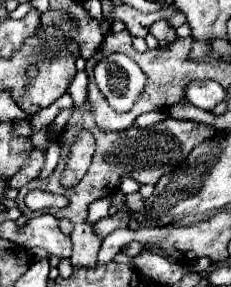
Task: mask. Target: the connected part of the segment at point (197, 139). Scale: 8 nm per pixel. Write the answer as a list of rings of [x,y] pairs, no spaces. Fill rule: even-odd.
[[[86,101],[80,107],[71,108],[71,118],[69,118],[67,124],[63,126],[63,132],[59,139],[61,147],[61,157],[55,168],[55,176],[49,176],[45,180],[33,180],[31,184],[27,184],[25,188],[19,190],[19,196],[17,196],[17,204],[19,204],[19,210],[31,220],[31,218],[37,218],[39,214],[43,212],[49,212],[53,214],[55,218],[67,218],[73,222],[73,254],[71,254],[71,262],[73,266],[95,266],[97,264],[97,254],[99,254],[99,248],[101,248],[101,238],[97,234],[93,234],[91,230],[91,224],[87,224],[87,206],[93,202],[93,200],[99,200],[99,198],[105,198],[105,196],[111,196],[119,184],[121,184],[121,178],[125,176],[131,176],[135,182],[139,184],[157,184],[159,178],[171,170],[175,170],[179,164],[183,164],[183,160],[189,156],[189,152],[201,144],[203,140],[209,140],[213,138],[215,134],[215,128],[211,126],[205,126],[205,124],[199,124],[199,122],[191,122],[191,120],[175,120],[175,118],[167,118],[163,122],[157,122],[155,126],[149,126],[149,128],[139,128],[139,126],[131,126],[123,132],[101,132],[94,122],[94,116],[92,109]],[[83,129],[93,132],[95,136],[95,142],[97,142],[97,148],[95,148],[95,154],[93,154],[93,162],[87,170],[87,174],[83,176],[83,180],[71,188],[71,190],[63,190],[61,186],[60,175],[63,172],[67,163],[67,154],[70,145],[76,140],[75,132]],[[31,188],[41,188],[41,190],[47,190],[47,192],[57,192],[57,194],[65,194],[69,198],[69,204],[65,208],[47,208],[47,210],[41,210],[41,212],[33,212],[25,206],[23,198],[27,194],[27,190]]]

